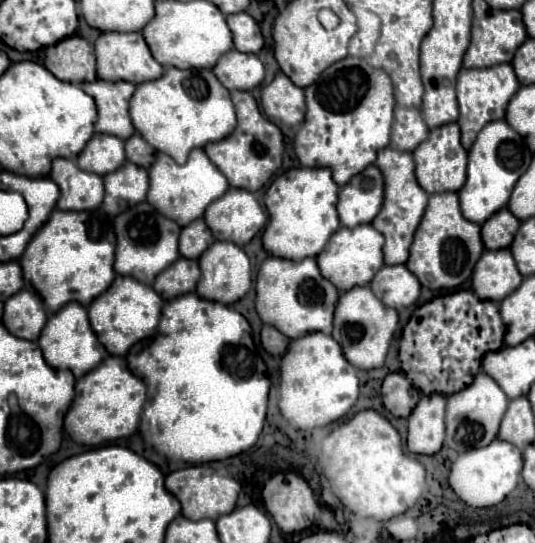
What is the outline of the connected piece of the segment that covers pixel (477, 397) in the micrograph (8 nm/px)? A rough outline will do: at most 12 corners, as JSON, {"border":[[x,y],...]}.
{"border":[[484,371],[448,395],[446,445],[488,445],[508,397]]}

